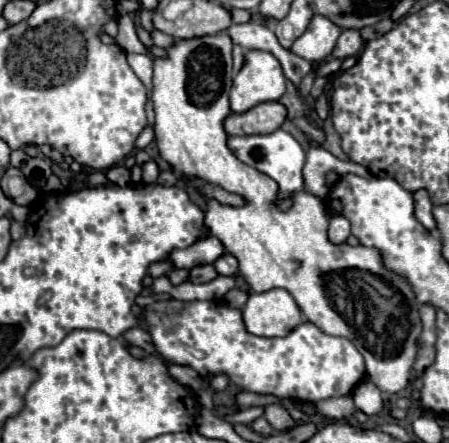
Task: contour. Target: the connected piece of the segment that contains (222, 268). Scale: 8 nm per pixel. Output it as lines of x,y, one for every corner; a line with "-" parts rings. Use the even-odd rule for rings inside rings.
231,253
221,255
221,257
213,263
213,267
215,267
215,271
217,271
219,275
225,275
225,277
237,277
237,273
239,273
239,263
237,263
237,259
235,259

